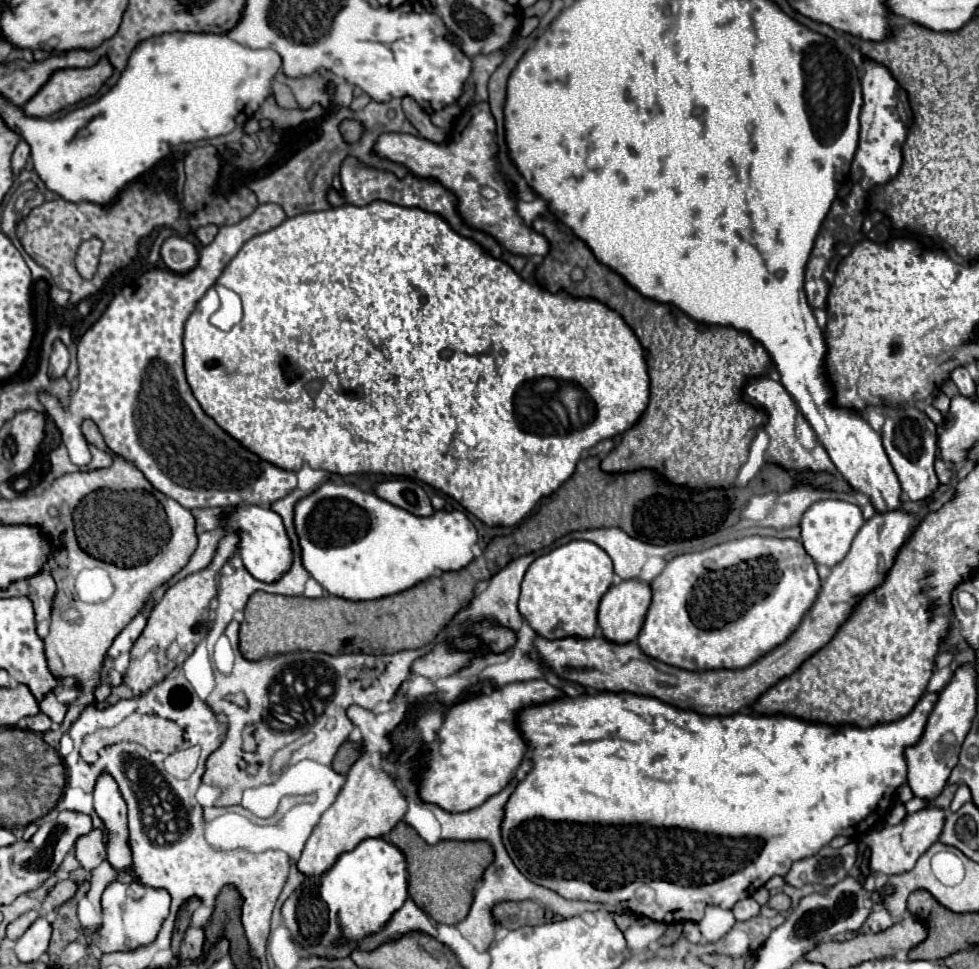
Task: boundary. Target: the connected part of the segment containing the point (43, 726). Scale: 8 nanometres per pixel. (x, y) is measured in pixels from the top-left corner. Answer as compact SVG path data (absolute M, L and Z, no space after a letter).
M34 715L34 717L28 717L26 719L26 725L30 731L38 733L38 731L48 731L52 729L52 719L46 717L46 715Z

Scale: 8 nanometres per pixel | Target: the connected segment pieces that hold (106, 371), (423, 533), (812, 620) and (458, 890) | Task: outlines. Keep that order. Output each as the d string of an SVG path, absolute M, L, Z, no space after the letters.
M262 203L256 207L256 211L252 215L248 215L240 223L220 227L214 241L210 245L202 247L198 267L194 267L186 275L172 273L166 269L150 269L138 279L138 283L124 287L110 301L110 305L102 313L102 317L82 335L82 339L78 343L77 361L80 387L76 391L70 391L70 401L68 401L66 409L60 407L60 401L56 397L52 397L50 393L46 393L46 391L38 393L40 403L44 405L46 413L54 419L54 423L58 427L62 443L68 447L70 459L74 465L86 467L92 459L88 441L84 439L84 435L80 431L82 421L92 419L102 429L104 441L112 453L122 455L128 461L134 461L138 465L138 469L142 469L142 473L146 473L146 479L160 493L166 493L168 497L176 499L186 509L230 507L230 505L240 505L240 503L270 505L270 503L282 499L286 493L290 493L296 487L294 471L280 469L280 467L260 459L256 453L252 453L244 445L240 445L212 417L208 417L204 413L204 409L192 395L192 389L186 381L184 347L182 347L186 319L192 315L192 311L196 309L196 303L204 297L204 293L222 275L222 271L230 263L230 259L240 251L240 247L248 239L278 227L284 219L286 219L286 215L280 205Z
M324 483L320 489L298 501L294 525L300 537L302 561L306 571L332 595L344 599L380 599L414 587L416 583L440 573L458 571L472 559L476 529L462 511L434 511L430 517L416 517L388 501L382 501L370 491L360 491L354 485Z
M938 483L936 491L922 501L902 501L900 509L876 513L870 517L858 535L852 541L850 553L832 567L828 579L822 581L822 589L818 593L816 603L804 615L800 627L776 649L760 657L746 669L720 669L720 671L702 671L692 673L678 667L670 667L658 659L644 655L636 641L630 643L614 643L604 639L602 635L582 639L582 637L564 637L564 639L544 639L540 635L534 637L534 647L538 657L550 667L554 675L566 681L574 681L582 687L590 687L592 691L608 691L608 693L636 693L650 695L680 709L696 709L702 715L734 715L744 707L752 705L760 699L760 695L770 689L780 679L792 675L808 657L820 651L838 631L838 627L852 615L856 605L864 595L882 585L886 573L894 565L898 549L908 541L914 527L922 521L922 511L930 501L938 499L948 485Z
M404 821L398 823L388 837L408 859L408 893L414 903L436 923L456 925L462 921L470 911L476 883L482 881L484 869L494 861L492 845L488 841L440 841L438 845L428 845L416 829Z

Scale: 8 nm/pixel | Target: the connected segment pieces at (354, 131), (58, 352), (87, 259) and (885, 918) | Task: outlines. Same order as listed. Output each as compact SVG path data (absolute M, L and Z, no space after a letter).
M344 119L340 123L340 133L342 133L342 137L344 137L346 143L356 143L356 141L360 141L360 137L364 133L364 127L356 119Z
M56 339L54 341L54 349L52 349L52 355L50 355L50 375L52 377L60 377L66 373L68 369L68 359L70 359L70 353L66 349L66 345Z
M90 239L80 245L76 255L76 269L84 279L92 279L92 275L96 273L100 249L102 249L102 243L98 239Z
M876 905L876 909L874 909L874 913L868 917L868 927L872 929L872 933L878 933L878 931L884 931L884 929L888 929L894 921L890 919L890 915L888 915L888 911L882 907L882 905Z

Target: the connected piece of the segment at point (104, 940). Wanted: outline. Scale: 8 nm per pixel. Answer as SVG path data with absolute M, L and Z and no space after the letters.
M114 881L106 887L102 895L102 927L92 935L92 945L102 953L136 949L138 945L148 945L158 935L162 921L170 909L170 895L164 889L146 889L138 883Z

